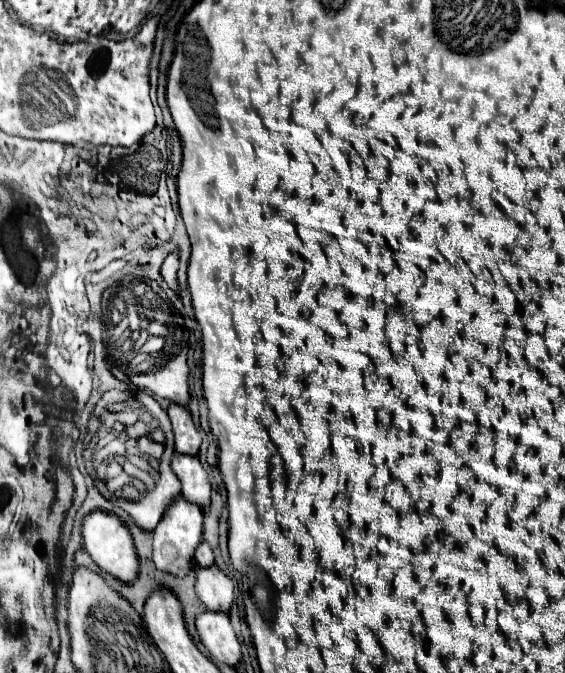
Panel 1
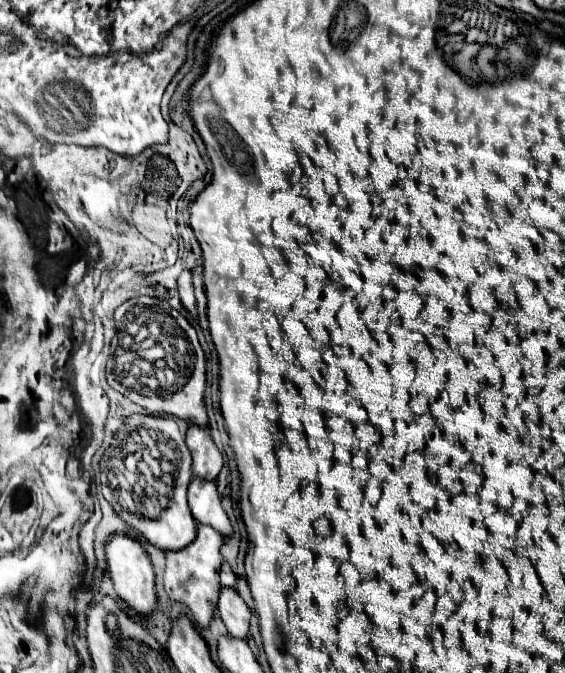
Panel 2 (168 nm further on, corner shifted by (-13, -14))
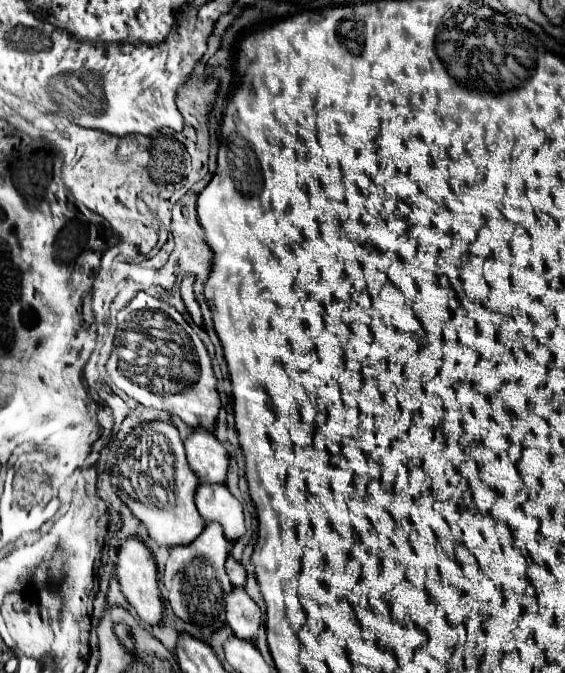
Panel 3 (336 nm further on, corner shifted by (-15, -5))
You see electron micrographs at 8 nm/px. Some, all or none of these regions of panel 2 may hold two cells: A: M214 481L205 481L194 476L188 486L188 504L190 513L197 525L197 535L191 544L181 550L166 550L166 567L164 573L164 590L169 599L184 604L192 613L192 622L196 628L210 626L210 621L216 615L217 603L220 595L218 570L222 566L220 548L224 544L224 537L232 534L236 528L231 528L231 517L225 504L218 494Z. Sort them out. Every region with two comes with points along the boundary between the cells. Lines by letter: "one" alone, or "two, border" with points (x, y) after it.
A: two, border (196, 523), (200, 522), (211, 525), (223, 537)

